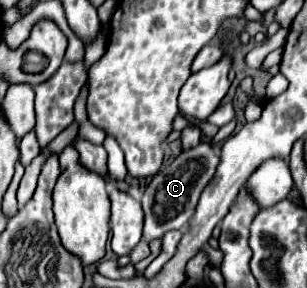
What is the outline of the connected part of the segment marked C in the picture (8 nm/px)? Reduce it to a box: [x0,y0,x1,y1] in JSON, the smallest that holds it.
[141,143,219,241]

